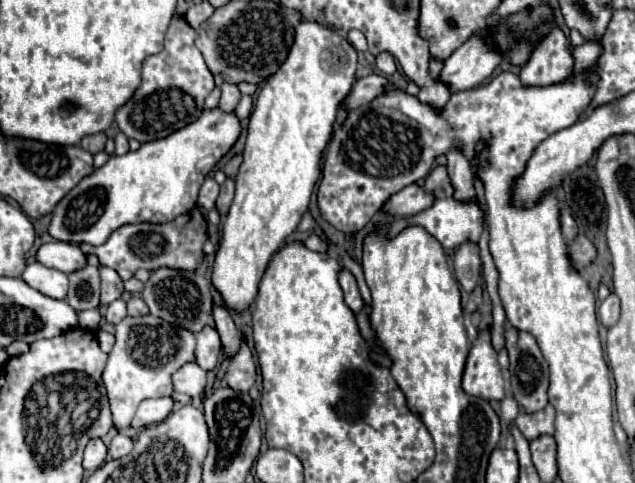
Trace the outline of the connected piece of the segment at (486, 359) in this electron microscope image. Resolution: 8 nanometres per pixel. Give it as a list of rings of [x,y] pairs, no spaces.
[[[491,328],[481,330],[479,338],[469,350],[463,374],[463,390],[483,400],[505,398],[505,382],[497,362],[497,350],[491,344]]]

